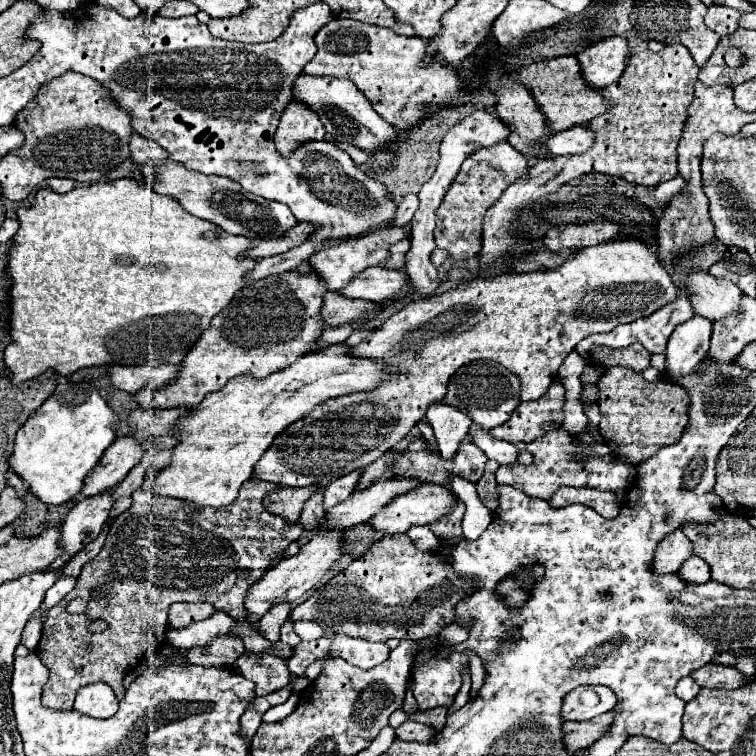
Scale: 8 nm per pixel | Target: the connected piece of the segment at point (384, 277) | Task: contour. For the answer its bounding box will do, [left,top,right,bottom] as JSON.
[337,267,413,303]

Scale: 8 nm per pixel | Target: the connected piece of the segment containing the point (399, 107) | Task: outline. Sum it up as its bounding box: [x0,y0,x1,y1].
[305,19,473,131]

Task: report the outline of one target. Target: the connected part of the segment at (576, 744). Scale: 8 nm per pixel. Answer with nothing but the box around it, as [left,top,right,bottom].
[563,711,615,755]

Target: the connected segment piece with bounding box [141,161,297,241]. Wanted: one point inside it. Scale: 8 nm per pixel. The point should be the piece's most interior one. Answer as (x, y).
(214, 198)

